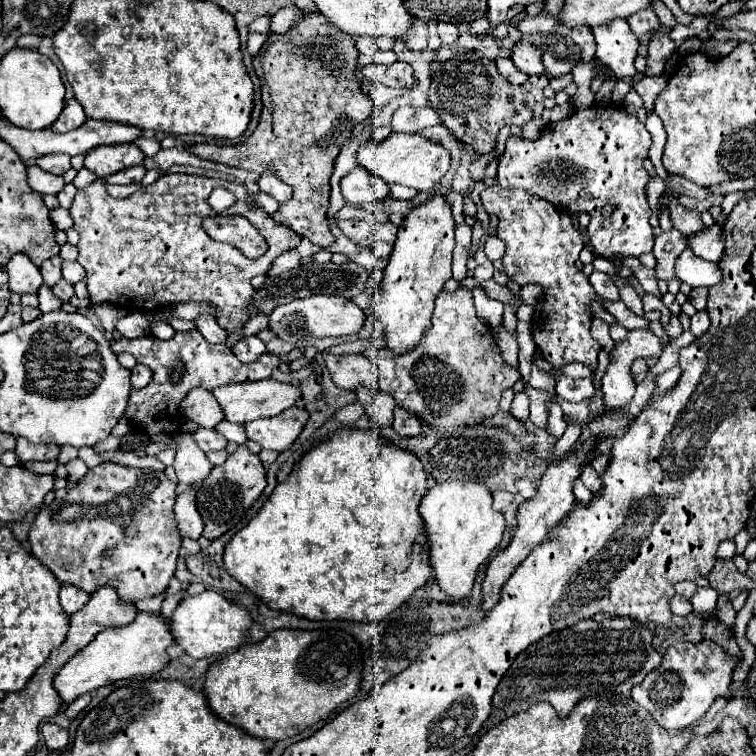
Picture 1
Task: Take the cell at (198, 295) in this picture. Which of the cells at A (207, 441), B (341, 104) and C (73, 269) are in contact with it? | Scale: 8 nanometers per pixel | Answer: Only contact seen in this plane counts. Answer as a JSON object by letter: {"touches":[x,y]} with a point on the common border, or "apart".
{"A":"apart","B":{"touches":[287,226]},"C":{"touches":[83,267]}}

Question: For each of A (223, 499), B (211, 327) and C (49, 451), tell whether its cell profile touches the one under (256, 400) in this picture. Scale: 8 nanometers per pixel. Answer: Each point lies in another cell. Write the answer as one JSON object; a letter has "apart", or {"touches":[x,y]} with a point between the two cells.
{"A":"apart","B":"apart","C":"apart"}

